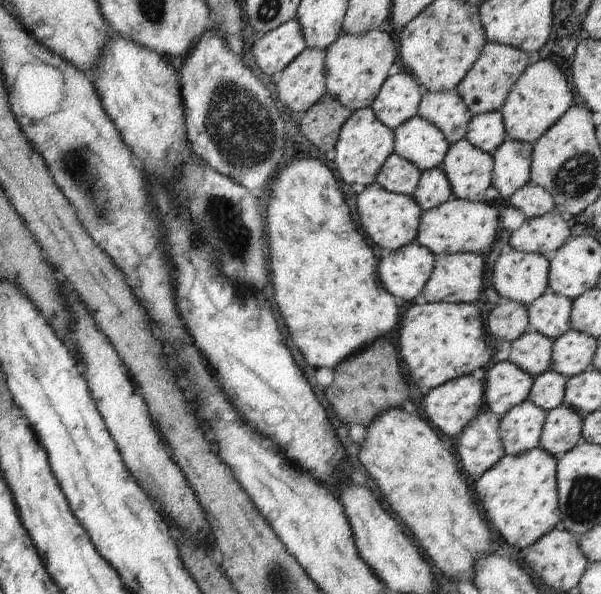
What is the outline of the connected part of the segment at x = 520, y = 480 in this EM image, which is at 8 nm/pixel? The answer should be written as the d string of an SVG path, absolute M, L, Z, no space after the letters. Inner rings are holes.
M540 446L517 455L505 454L490 470L481 474L474 484L476 496L482 504L481 510L490 526L496 528L508 544L526 548L559 527L561 516L556 478L557 459Z

